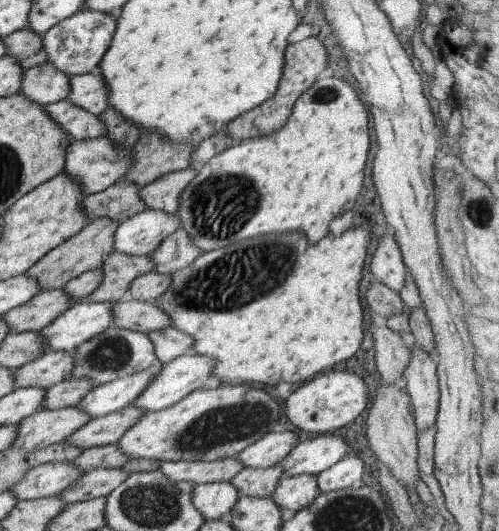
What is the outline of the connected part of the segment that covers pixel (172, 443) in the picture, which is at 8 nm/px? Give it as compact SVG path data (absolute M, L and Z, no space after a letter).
M247 384L221 385L218 389L194 390L184 399L160 411L144 414L117 441L118 447L131 459L159 459L160 461L214 461L233 457L245 447L256 443L280 417L280 405L267 392L252 389Z

